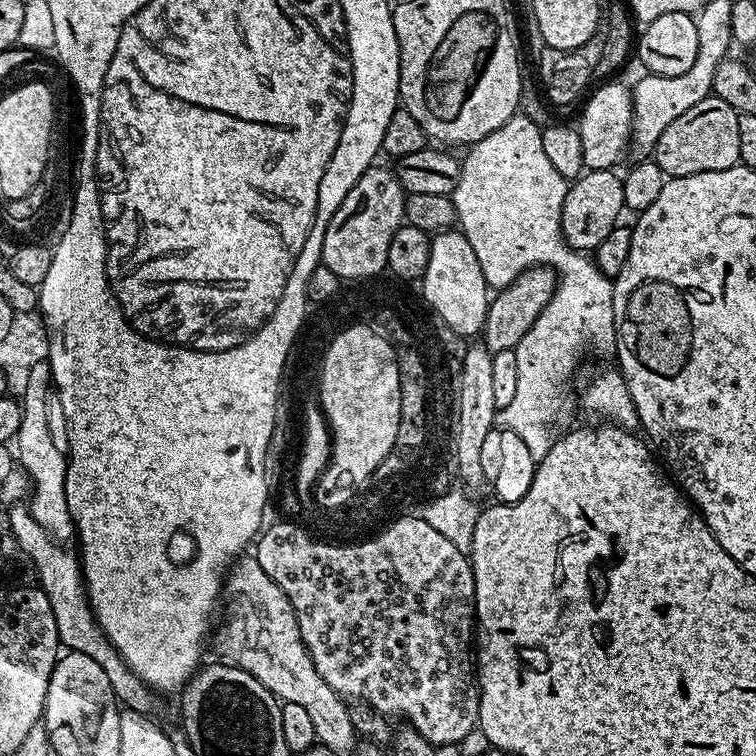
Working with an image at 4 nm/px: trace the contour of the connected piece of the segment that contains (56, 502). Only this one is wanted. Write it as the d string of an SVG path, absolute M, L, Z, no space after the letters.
M48 361L38 362L30 370L26 390L20 394L21 415L19 430L14 437L14 452L20 468L32 478L34 492L28 505L31 514L60 543L69 543L75 535L75 525L71 522L69 506L66 502L65 478L68 469L67 455L58 450L51 441L47 425L46 402L52 390L52 368Z

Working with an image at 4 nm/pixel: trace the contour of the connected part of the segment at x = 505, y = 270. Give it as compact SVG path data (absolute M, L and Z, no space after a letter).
M514 115L510 117L504 125L498 130L494 130L490 134L486 134L486 138L482 138L477 144L471 145L469 154L460 165L462 170L462 178L458 178L458 186L452 191L451 200L454 210L456 211L456 224L459 231L464 233L464 237L470 242L470 247L474 250L474 254L478 257L478 266L482 266L482 274L486 278L489 289L499 290L510 286L512 282L520 274L528 268L537 266L547 266L553 269L558 277L556 282L556 292L550 298L550 302L542 310L542 314L532 323L532 328L521 338L516 344L516 357L518 358L518 383L514 385L514 398L504 408L499 409L498 424L501 429L513 431L514 434L522 438L526 446L529 447L530 454L536 462L542 458L546 458L546 454L552 449L554 440L552 436L552 427L559 422L564 416L564 387L568 384L568 379L576 372L576 363L580 360L580 355L583 354L584 348L592 347L596 352L611 353L616 347L616 319L614 318L614 298L612 297L613 281L604 275L604 271L596 264L595 259L591 255L578 252L575 248L568 247L564 242L564 235L560 229L560 215L562 214L562 202L568 193L569 181L562 178L562 174L558 174L558 170L554 170L554 165L551 164L550 158L546 154L545 148L542 146L542 128L541 125L530 122L530 118L522 115Z

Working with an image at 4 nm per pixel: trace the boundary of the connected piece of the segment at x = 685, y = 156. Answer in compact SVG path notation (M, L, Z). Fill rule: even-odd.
M708 95L664 129L653 148L652 158L668 178L731 171L733 165L739 163L741 154L738 116L737 111L722 98Z

